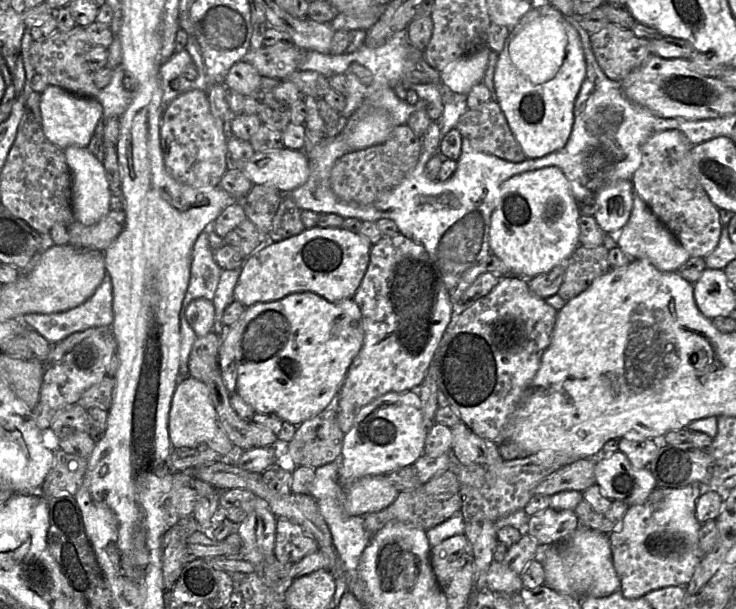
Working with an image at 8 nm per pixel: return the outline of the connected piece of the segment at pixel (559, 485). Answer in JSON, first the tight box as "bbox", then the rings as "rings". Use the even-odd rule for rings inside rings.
{"bbox":[533,458,597,495],"rings":[[[597,458],[579,459],[555,471],[533,489],[534,495],[547,495],[563,491],[584,492],[595,484],[594,468]]]}

